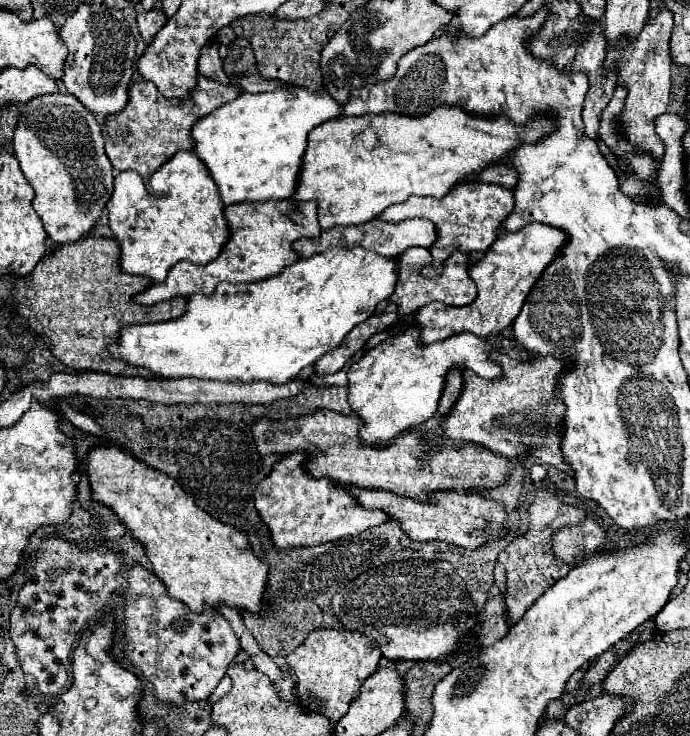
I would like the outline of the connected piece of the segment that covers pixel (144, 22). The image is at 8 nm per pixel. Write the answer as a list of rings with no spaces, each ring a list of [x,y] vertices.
[[[147,11],[147,13],[141,13],[137,15],[137,25],[139,25],[139,31],[141,31],[141,37],[151,43],[153,37],[157,35],[157,31],[167,23],[167,17],[163,11]]]

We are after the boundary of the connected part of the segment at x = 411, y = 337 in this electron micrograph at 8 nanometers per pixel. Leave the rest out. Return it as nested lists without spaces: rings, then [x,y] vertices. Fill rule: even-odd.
[[[409,327],[397,337],[369,349],[365,357],[349,369],[349,405],[363,419],[361,441],[369,445],[385,443],[397,433],[425,423],[437,413],[437,401],[451,369],[471,369],[483,379],[503,377],[503,369],[491,359],[491,351],[501,345],[501,337],[477,337],[473,333],[457,333],[435,343],[421,343],[421,329]]]

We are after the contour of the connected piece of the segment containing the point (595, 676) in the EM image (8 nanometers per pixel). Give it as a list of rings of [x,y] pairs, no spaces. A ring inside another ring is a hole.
[[[609,649],[609,651],[605,651],[599,659],[597,659],[597,663],[585,673],[585,681],[589,681],[591,685],[595,685],[595,683],[599,683],[615,665],[617,665],[617,657],[615,657],[615,649]]]

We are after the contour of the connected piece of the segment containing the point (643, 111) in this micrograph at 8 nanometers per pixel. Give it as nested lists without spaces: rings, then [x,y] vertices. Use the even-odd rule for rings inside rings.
[[[661,5],[659,13],[649,19],[637,39],[631,41],[629,49],[610,50],[604,62],[605,69],[609,69],[615,60],[619,60],[619,79],[617,83],[629,89],[625,109],[621,113],[621,125],[625,129],[625,137],[641,151],[653,153],[657,163],[663,157],[663,141],[655,133],[655,117],[667,111],[669,105],[669,87],[671,87],[671,53],[669,53],[669,37],[673,27],[673,13]]]

